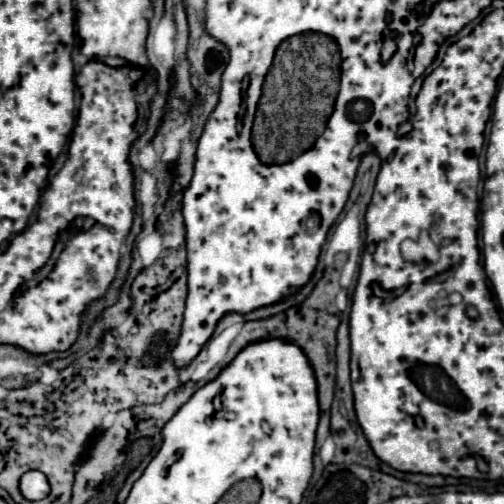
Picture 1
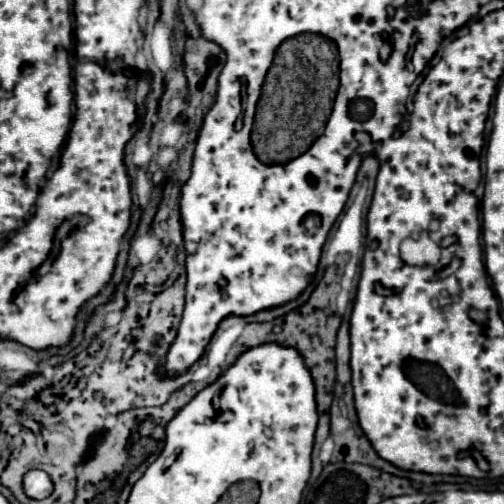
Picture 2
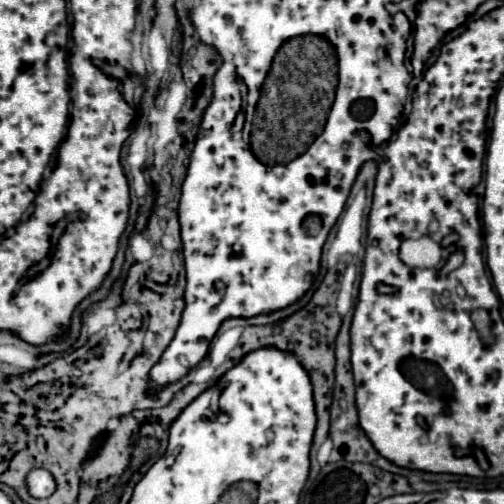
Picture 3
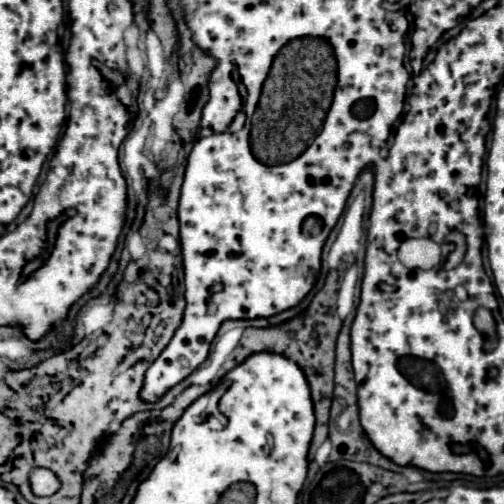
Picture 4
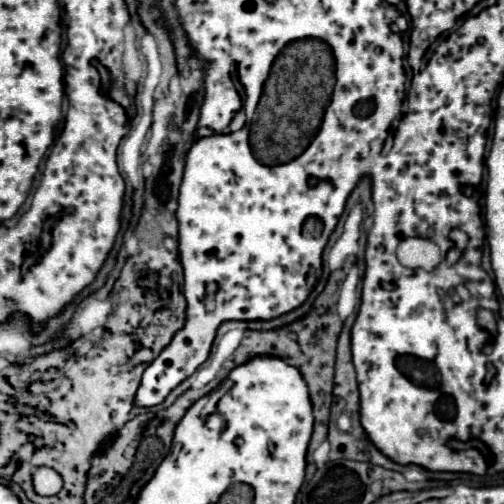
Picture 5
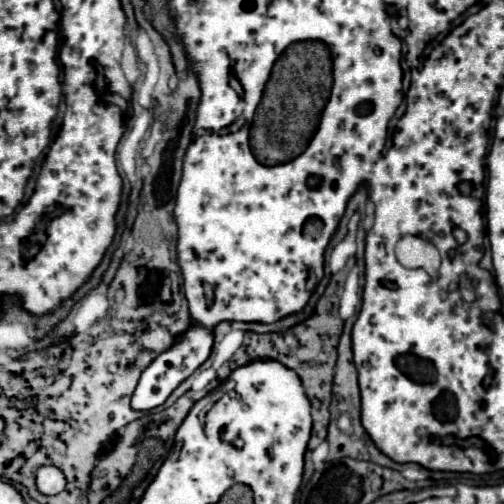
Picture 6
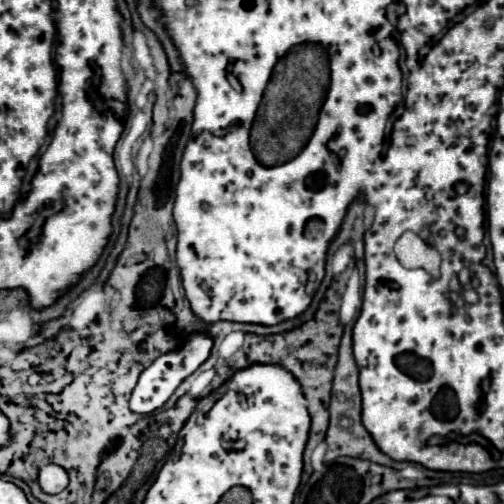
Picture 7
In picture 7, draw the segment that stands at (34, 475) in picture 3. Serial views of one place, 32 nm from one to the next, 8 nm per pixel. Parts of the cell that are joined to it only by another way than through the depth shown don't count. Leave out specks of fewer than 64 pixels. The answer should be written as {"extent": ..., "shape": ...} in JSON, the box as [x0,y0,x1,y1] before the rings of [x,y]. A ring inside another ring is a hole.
{"extent":[38,464,68,494],"shape":[[[48,464],[48,466],[40,468],[38,484],[40,484],[42,492],[58,494],[68,486],[68,474],[64,472],[64,468],[60,468],[56,464]]]}

